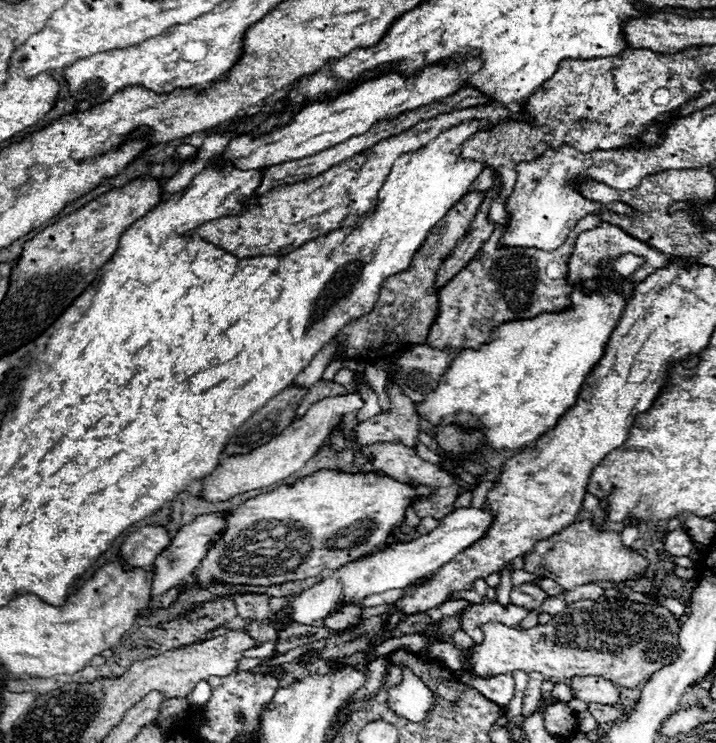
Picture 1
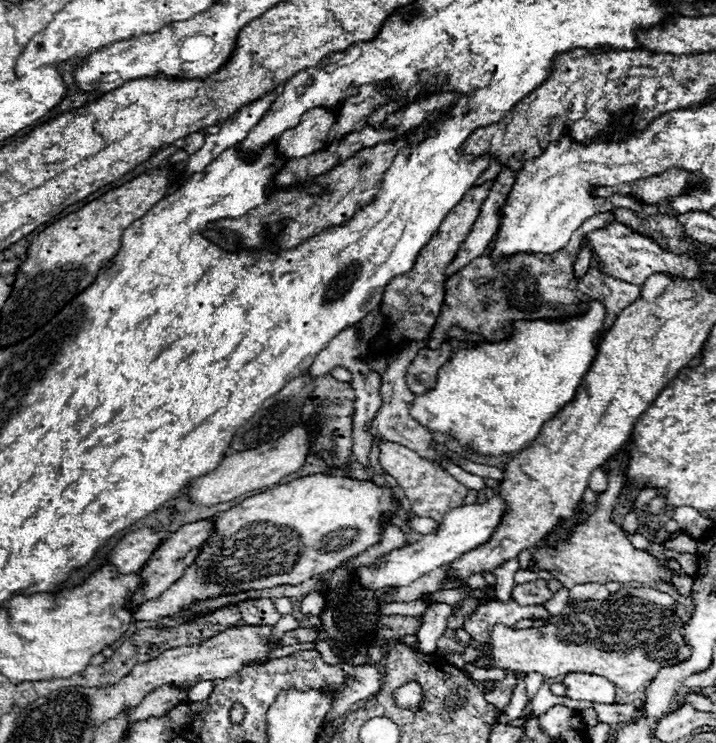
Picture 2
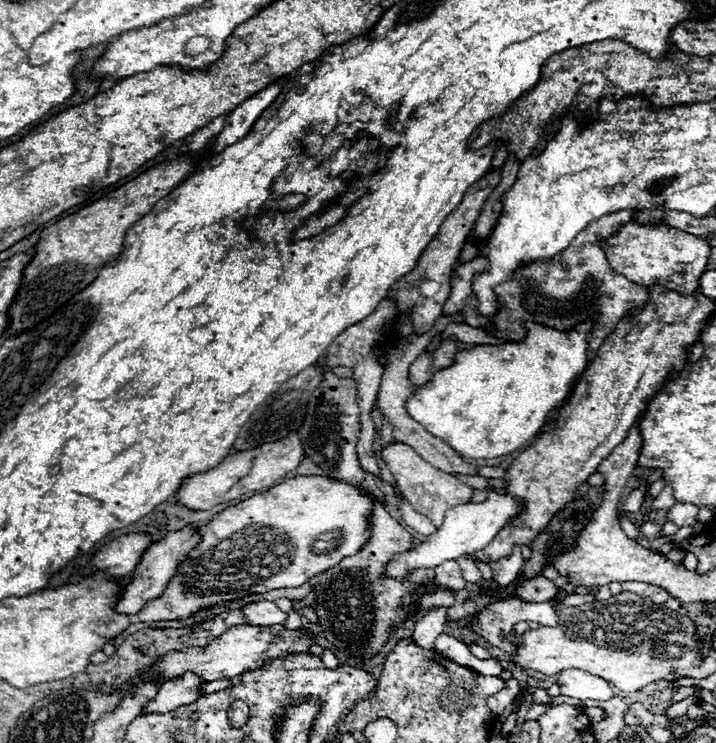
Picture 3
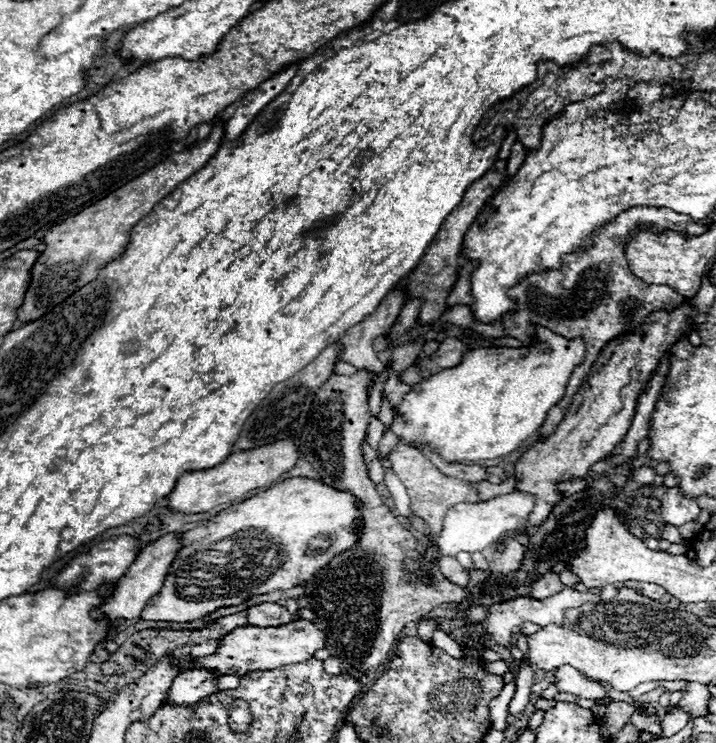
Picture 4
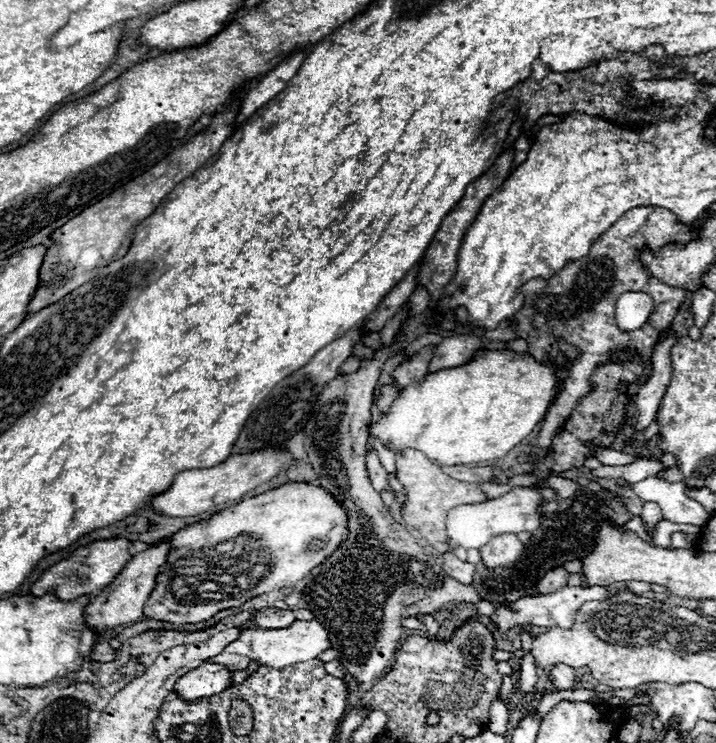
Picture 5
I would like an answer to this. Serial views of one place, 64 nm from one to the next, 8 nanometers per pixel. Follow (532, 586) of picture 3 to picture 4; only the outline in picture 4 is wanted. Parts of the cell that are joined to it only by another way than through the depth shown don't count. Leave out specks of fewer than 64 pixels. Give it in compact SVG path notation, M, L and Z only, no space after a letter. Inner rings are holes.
M548 572L544 574L544 578L538 578L534 584L532 584L532 598L548 598L556 592L560 592L564 588L564 584L560 582L560 574L556 572Z

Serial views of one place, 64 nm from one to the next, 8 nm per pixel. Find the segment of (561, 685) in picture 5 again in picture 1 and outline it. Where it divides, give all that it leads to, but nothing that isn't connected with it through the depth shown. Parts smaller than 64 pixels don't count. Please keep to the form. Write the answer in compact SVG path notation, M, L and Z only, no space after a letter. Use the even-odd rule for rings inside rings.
M576 676L570 680L570 688L572 688L572 696L592 704L610 704L616 706L620 700L618 688L614 686L614 682L608 682L606 678L592 678L592 676Z

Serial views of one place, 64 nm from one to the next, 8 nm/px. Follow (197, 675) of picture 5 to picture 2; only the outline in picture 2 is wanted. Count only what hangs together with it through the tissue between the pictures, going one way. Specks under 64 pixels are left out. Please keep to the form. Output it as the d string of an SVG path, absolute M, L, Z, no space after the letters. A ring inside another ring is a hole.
M176 686L156 688L136 708L132 708L128 726L132 726L136 720L144 720L150 716L164 716L166 712L170 712L180 702L188 702L188 690L176 688Z

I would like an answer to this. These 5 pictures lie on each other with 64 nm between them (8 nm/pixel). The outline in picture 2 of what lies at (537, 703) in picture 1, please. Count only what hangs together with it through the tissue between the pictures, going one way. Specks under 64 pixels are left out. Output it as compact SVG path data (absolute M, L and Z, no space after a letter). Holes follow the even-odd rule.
M531 672L526 674L524 681L526 685L526 694L528 701L531 701L532 698L536 695L536 692L540 688L541 684L543 683L543 676L541 674Z

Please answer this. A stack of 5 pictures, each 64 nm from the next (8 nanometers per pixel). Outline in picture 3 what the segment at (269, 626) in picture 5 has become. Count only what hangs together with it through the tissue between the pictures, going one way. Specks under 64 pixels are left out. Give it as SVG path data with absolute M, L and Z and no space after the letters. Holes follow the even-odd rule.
M262 600L262 602L252 602L246 604L242 608L246 622L250 626L272 626L272 624L284 624L284 620L288 618L286 612L282 612L276 602L270 600Z

